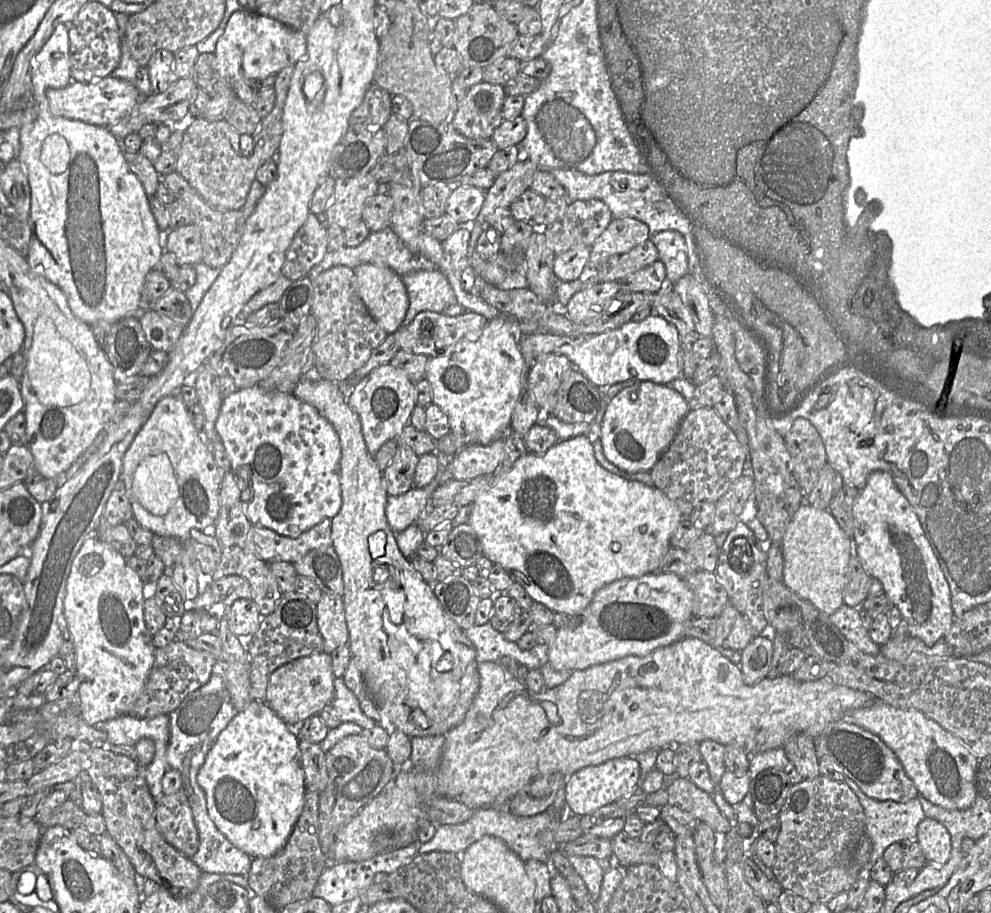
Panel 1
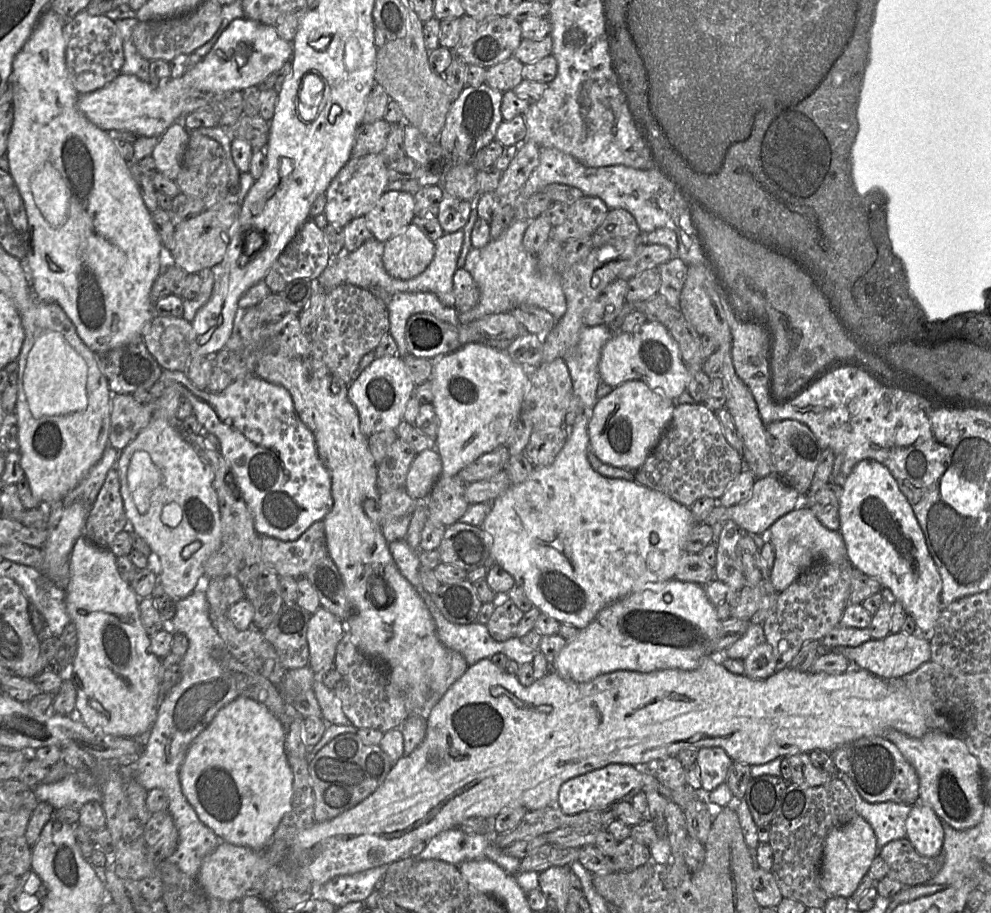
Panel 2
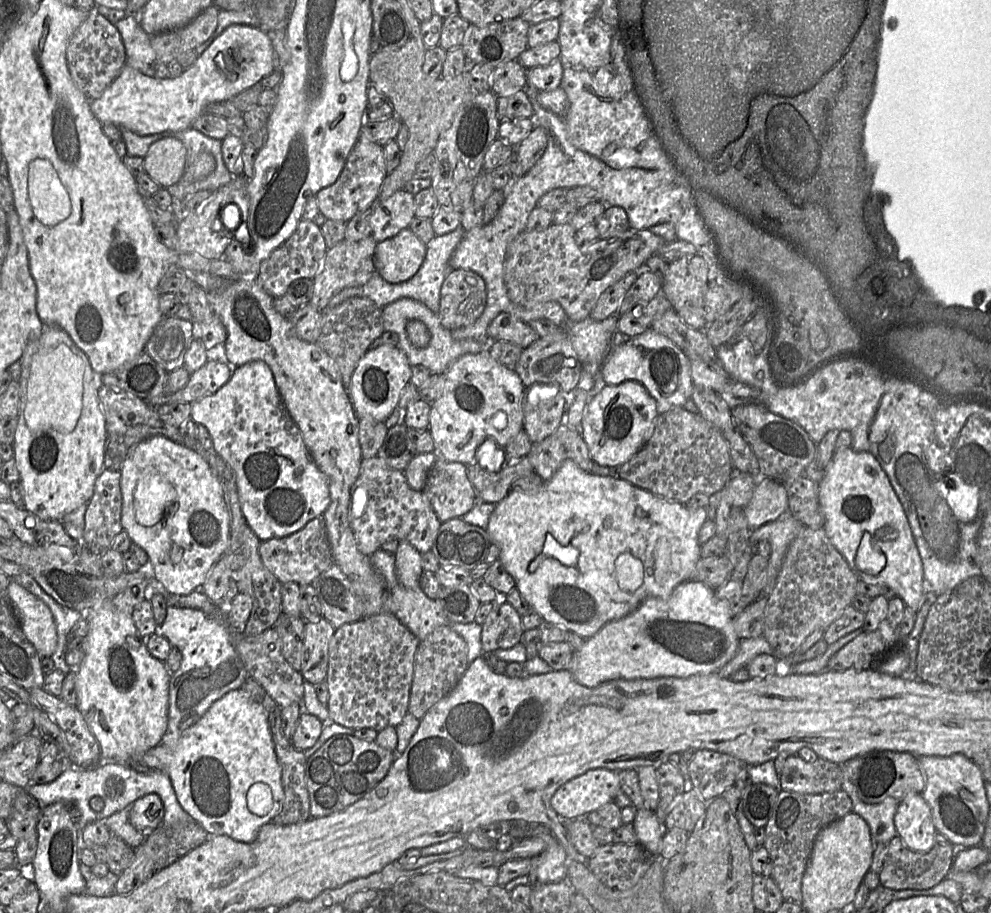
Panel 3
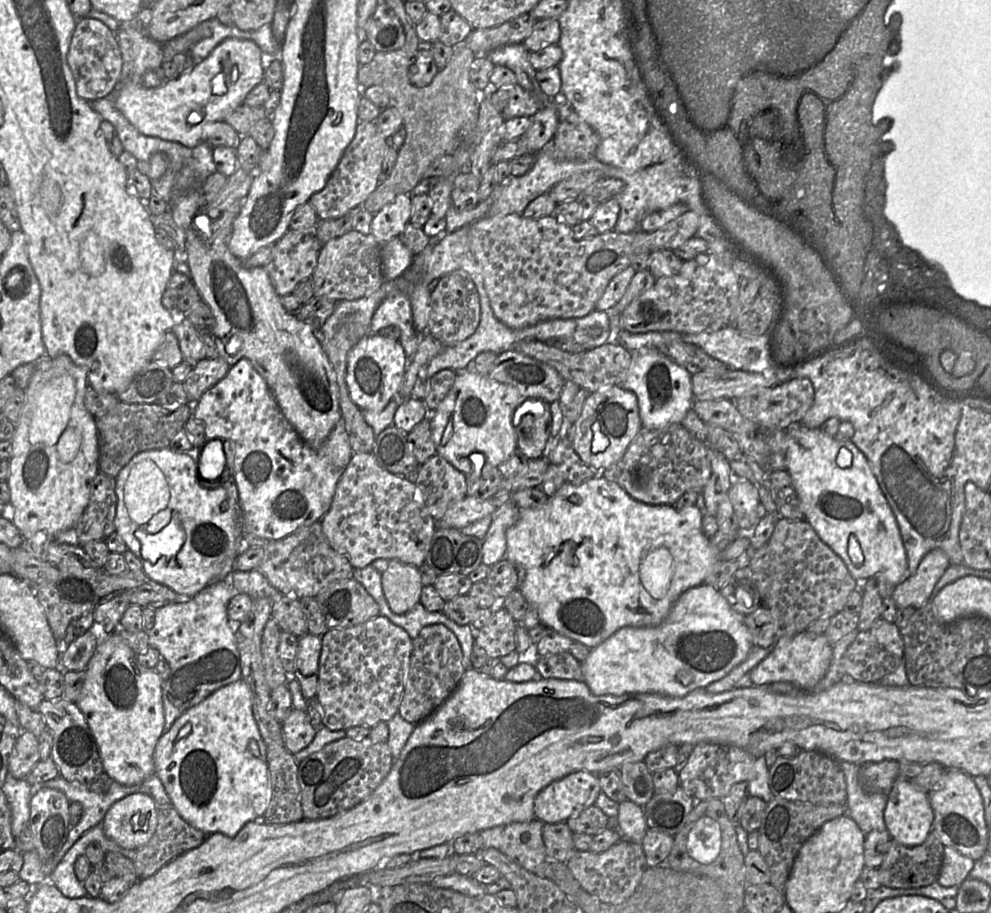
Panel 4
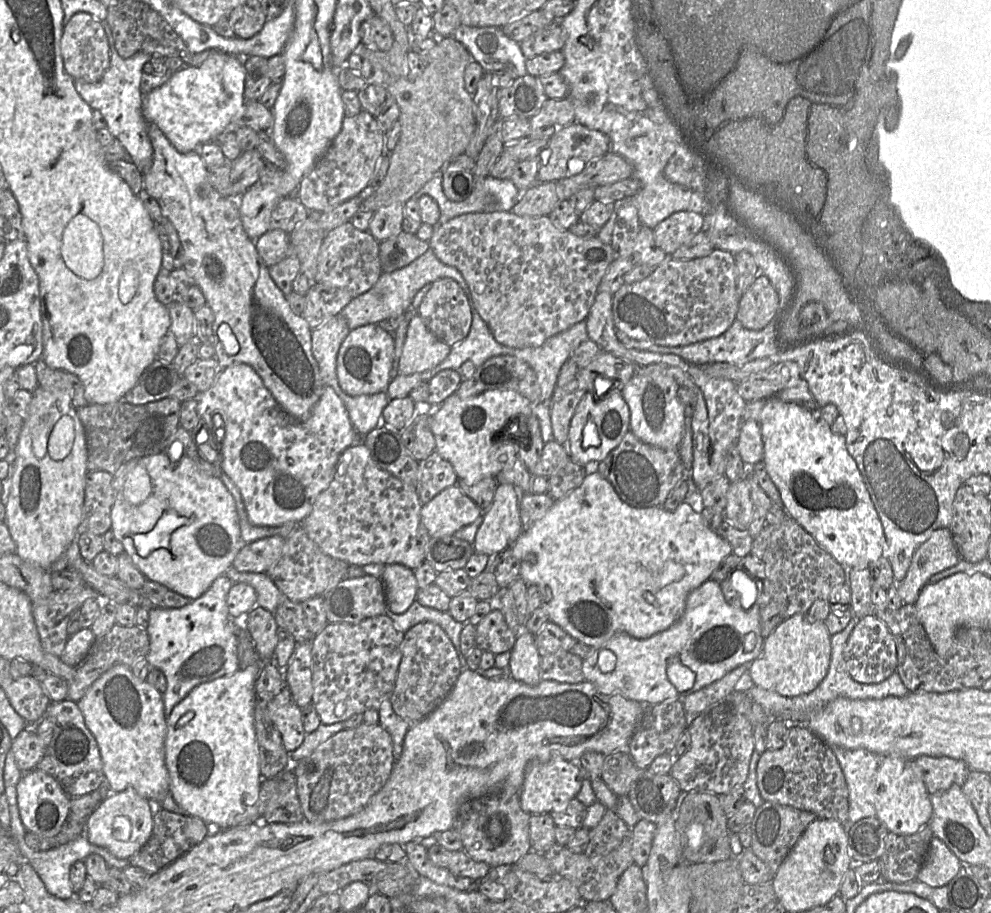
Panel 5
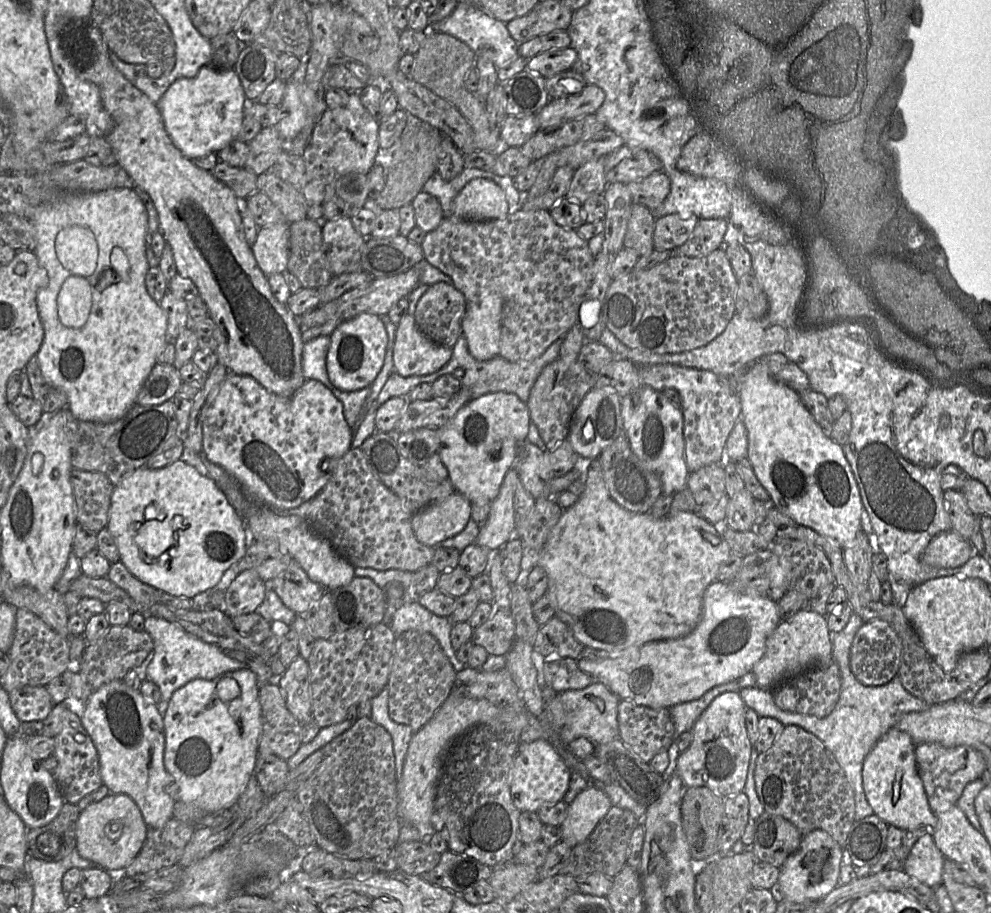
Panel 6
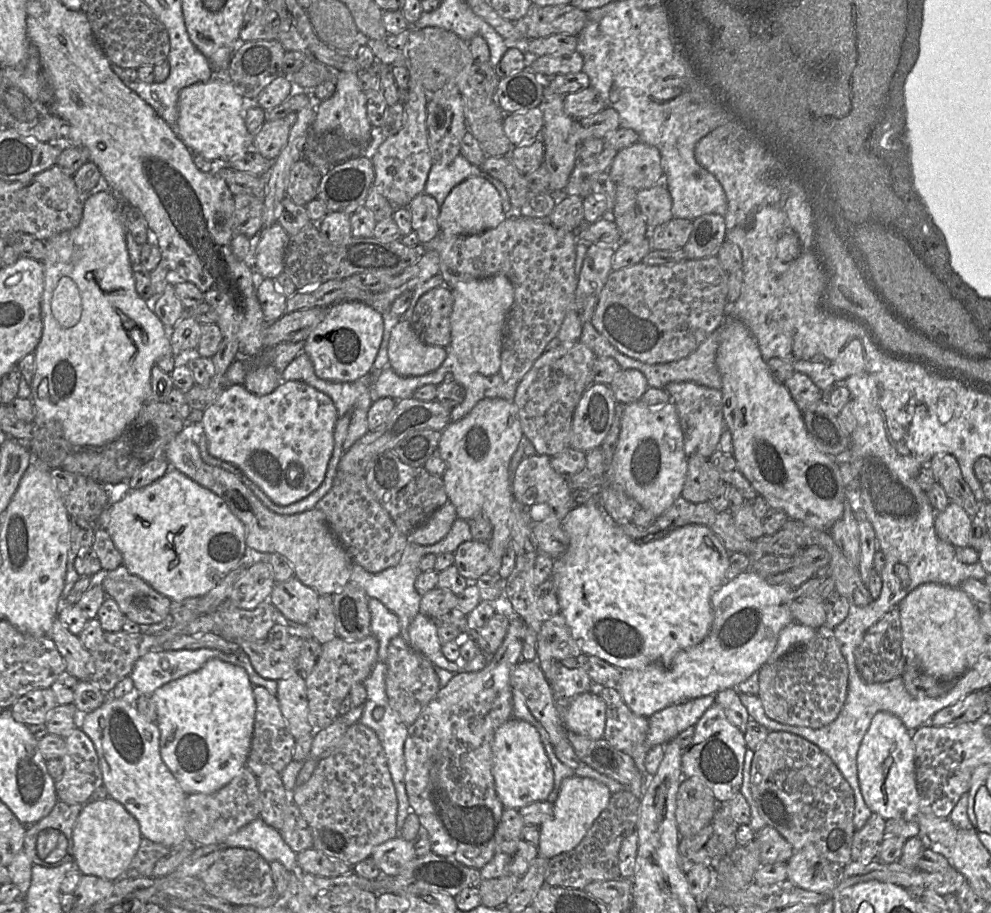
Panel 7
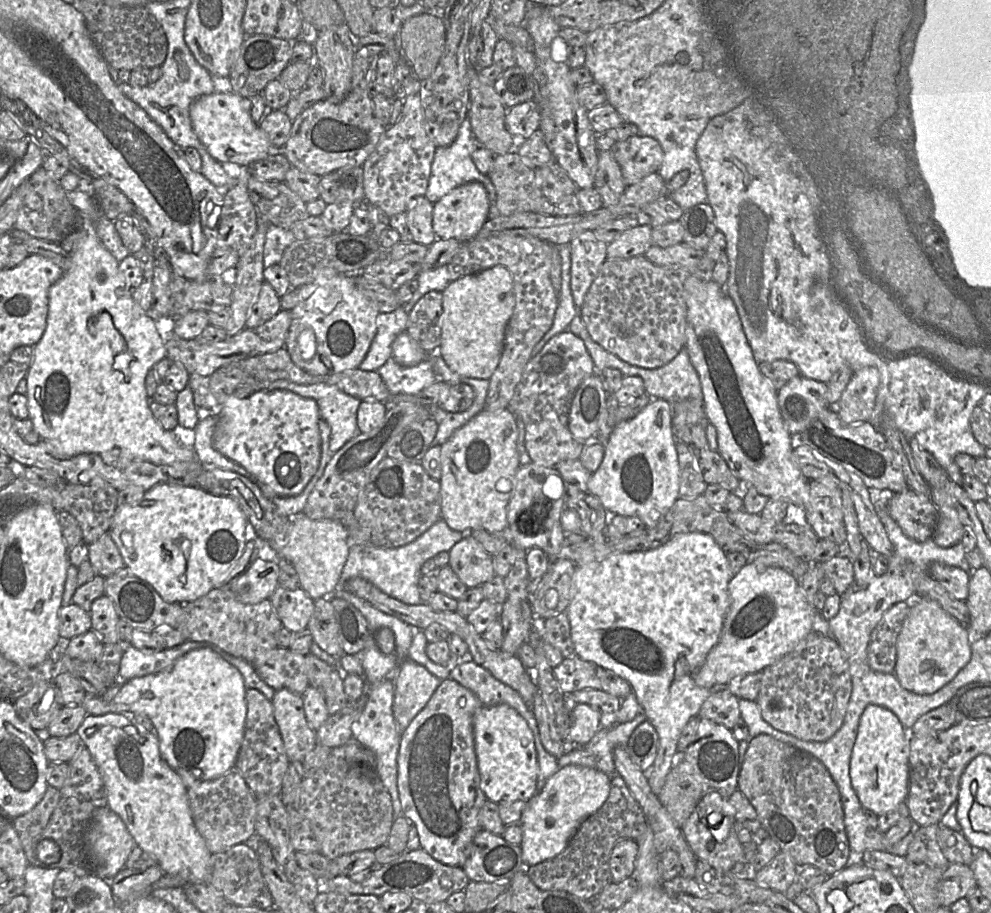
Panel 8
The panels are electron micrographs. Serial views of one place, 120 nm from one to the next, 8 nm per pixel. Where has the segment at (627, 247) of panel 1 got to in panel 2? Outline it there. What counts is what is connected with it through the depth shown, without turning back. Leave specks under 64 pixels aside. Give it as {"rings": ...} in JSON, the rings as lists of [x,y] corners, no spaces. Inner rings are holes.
{"rings":[[[610,209],[603,223],[592,235],[593,248],[614,239],[639,238],[641,231],[635,218],[625,209]]]}

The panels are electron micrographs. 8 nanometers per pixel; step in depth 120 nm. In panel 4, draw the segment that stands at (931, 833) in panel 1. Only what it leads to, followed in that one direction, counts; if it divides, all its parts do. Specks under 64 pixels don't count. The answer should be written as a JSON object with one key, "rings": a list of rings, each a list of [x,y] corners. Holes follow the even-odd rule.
{"rings":[[[898,777],[887,797],[884,821],[892,839],[907,847],[922,844],[934,820],[928,793]]]}

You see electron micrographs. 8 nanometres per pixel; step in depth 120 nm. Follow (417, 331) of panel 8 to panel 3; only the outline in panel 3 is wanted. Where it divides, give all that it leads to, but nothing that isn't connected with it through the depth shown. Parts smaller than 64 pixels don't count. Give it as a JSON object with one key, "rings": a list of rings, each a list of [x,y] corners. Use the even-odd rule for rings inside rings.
{"rings":[[[450,269],[441,287],[438,316],[443,327],[453,331],[473,324],[486,303],[486,285],[477,273]]]}

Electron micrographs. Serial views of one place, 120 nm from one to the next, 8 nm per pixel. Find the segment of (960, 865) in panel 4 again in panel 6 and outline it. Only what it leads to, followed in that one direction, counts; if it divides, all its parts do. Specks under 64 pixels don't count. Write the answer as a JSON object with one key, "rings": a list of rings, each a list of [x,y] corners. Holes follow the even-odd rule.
{"rings":[[[933,834],[921,836],[903,864],[903,871],[921,883],[936,888],[942,884],[944,873],[943,853],[934,842]]]}

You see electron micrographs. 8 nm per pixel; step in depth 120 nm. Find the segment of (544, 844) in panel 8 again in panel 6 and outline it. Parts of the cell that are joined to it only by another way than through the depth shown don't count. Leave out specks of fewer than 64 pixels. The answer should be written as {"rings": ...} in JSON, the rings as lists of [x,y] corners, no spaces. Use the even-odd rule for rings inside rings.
{"rings":[[[591,783],[568,804],[567,816],[560,825],[561,841],[572,848],[582,843],[611,807],[609,797]]]}

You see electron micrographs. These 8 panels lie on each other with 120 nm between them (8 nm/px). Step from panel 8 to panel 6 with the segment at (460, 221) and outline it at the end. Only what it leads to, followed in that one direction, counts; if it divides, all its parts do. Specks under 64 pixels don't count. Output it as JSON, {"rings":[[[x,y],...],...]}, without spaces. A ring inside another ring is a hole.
{"rings":[[[475,178],[452,203],[452,215],[473,221],[502,220],[509,215],[504,191],[493,181]]]}

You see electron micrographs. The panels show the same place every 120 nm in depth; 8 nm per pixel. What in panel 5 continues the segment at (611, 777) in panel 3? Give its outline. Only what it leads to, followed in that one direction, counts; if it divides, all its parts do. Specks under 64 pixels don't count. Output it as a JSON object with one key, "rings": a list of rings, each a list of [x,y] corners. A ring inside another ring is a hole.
{"rings":[[[554,758],[547,762],[532,760],[525,769],[524,781],[519,790],[519,802],[523,811],[533,814],[547,814],[563,809],[575,799],[581,789],[584,773],[577,762]]]}

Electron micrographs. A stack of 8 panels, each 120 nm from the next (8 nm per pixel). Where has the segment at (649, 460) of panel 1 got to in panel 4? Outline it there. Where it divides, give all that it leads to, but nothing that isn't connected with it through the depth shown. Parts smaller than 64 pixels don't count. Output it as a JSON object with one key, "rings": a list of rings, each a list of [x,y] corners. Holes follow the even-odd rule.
{"rings":[[[622,386],[605,387],[592,393],[573,425],[572,446],[581,460],[595,471],[618,462],[642,428],[637,396]]]}

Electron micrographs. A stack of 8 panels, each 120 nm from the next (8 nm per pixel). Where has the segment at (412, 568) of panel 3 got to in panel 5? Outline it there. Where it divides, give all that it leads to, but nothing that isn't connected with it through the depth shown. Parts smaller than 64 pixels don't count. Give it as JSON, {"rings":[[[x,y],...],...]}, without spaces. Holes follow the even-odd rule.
{"rings":[[[387,564],[381,576],[386,604],[395,614],[402,614],[416,600],[419,589],[414,571],[401,564]]]}

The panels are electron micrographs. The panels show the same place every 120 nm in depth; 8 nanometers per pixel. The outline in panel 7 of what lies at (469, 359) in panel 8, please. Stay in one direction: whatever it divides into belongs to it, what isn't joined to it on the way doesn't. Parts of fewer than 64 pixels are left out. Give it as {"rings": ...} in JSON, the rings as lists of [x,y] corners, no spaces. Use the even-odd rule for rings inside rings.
{"rings":[[[503,274],[489,278],[457,283],[452,288],[454,304],[450,317],[451,342],[449,348],[455,353],[462,367],[471,373],[492,376],[500,372],[504,328],[514,303],[514,288]]]}

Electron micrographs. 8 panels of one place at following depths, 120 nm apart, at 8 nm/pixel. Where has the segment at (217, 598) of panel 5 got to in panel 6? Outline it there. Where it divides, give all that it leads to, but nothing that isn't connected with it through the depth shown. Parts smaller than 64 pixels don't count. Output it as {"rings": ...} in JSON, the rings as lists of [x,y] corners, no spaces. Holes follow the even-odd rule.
{"rings":[[[147,616],[144,631],[154,642],[152,660],[146,670],[146,679],[154,682],[161,690],[161,701],[157,707],[162,718],[173,693],[189,681],[194,679],[211,680],[227,672],[249,668],[245,663],[228,657],[217,645],[204,642],[186,632],[177,623],[155,616]]]}

